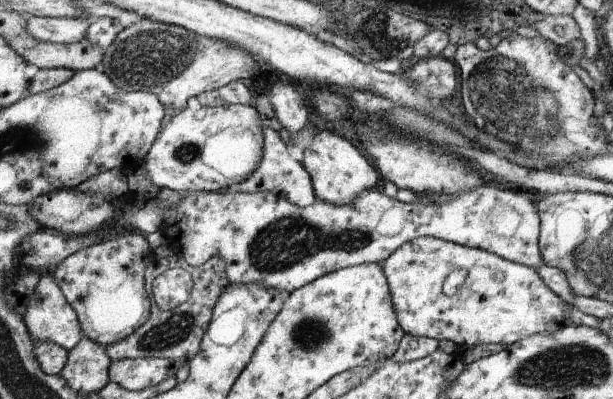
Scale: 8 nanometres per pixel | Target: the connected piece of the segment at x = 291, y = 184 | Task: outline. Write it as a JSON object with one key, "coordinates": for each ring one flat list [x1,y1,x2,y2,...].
{"coordinates":[[265,127,265,152,263,160,259,164,259,168,255,170,255,174,245,180,243,184,239,184,239,192,261,192,269,191,277,196,283,196,287,200,291,200,297,206,311,206,317,200,313,180,305,165,300,161,295,160,289,154,287,144,283,142,283,138,279,136,279,132]]}

